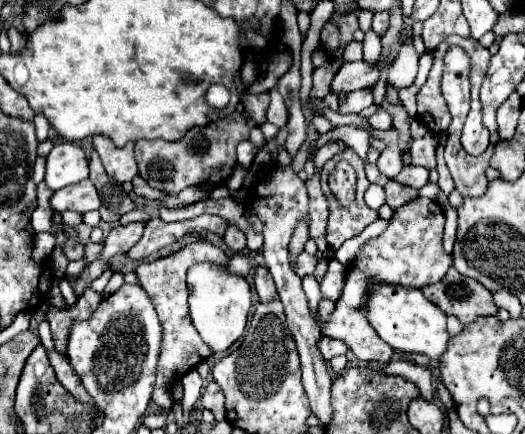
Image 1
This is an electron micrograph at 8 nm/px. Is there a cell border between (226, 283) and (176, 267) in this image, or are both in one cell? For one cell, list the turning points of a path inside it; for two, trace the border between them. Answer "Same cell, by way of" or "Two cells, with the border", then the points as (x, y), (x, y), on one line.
Two cells, with the border (212, 356), (211, 350), (202, 340), (190, 316), (187, 273), (193, 265), (202, 262), (225, 265)

